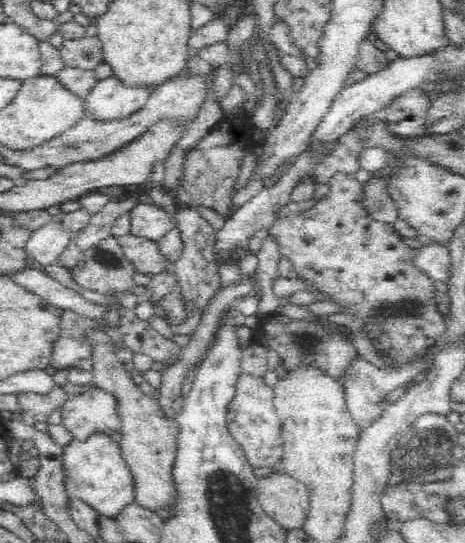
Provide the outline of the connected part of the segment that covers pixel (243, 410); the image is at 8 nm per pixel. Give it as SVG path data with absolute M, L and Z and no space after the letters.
M241 373L237 380L235 396L228 406L227 425L230 434L242 447L247 461L254 468L275 469L283 459L282 421L274 404L274 389L264 379Z

